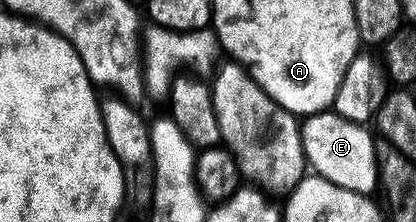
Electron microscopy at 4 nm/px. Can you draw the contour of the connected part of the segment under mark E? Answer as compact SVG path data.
M338 113L309 114L301 122L302 150L306 156L307 166L317 176L336 183L336 187L348 187L348 191L356 191L367 195L379 188L379 175L374 150L375 134L366 130L365 124L348 121Z

